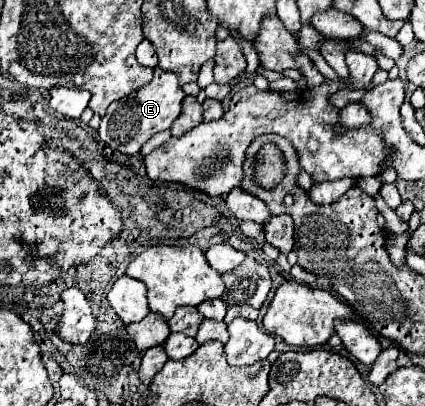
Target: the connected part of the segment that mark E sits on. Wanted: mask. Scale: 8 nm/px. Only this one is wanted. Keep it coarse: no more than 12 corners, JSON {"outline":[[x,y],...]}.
{"outline":[[177,75],[153,81],[109,105],[99,139],[137,155],[171,127],[185,93]]}

